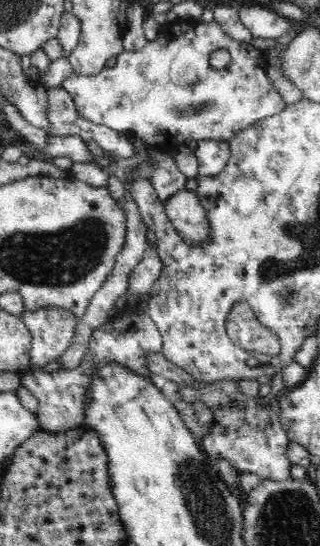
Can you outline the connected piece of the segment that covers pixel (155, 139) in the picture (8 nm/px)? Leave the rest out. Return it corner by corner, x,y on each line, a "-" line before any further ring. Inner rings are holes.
179,18
177,22
163,26
157,38
148,42
143,50
124,51
117,57
117,64
113,67
105,67
93,76
84,76
74,70
63,82
62,88
65,88
75,101
75,107
81,117
95,124
108,126
117,132
130,131
134,138
139,138
151,148
171,155
187,140
229,141
254,122
279,114
287,103
267,76
268,66
265,53
250,43
233,40
217,22
202,24
-
219,49
227,50
231,55
229,65
220,70
212,68
209,63
211,54
-
197,52
201,54
199,82
193,82
193,86
185,86
185,82
181,82
179,78
179,72
183,70
183,66
187,68
187,62
191,64
191,56
195,56

